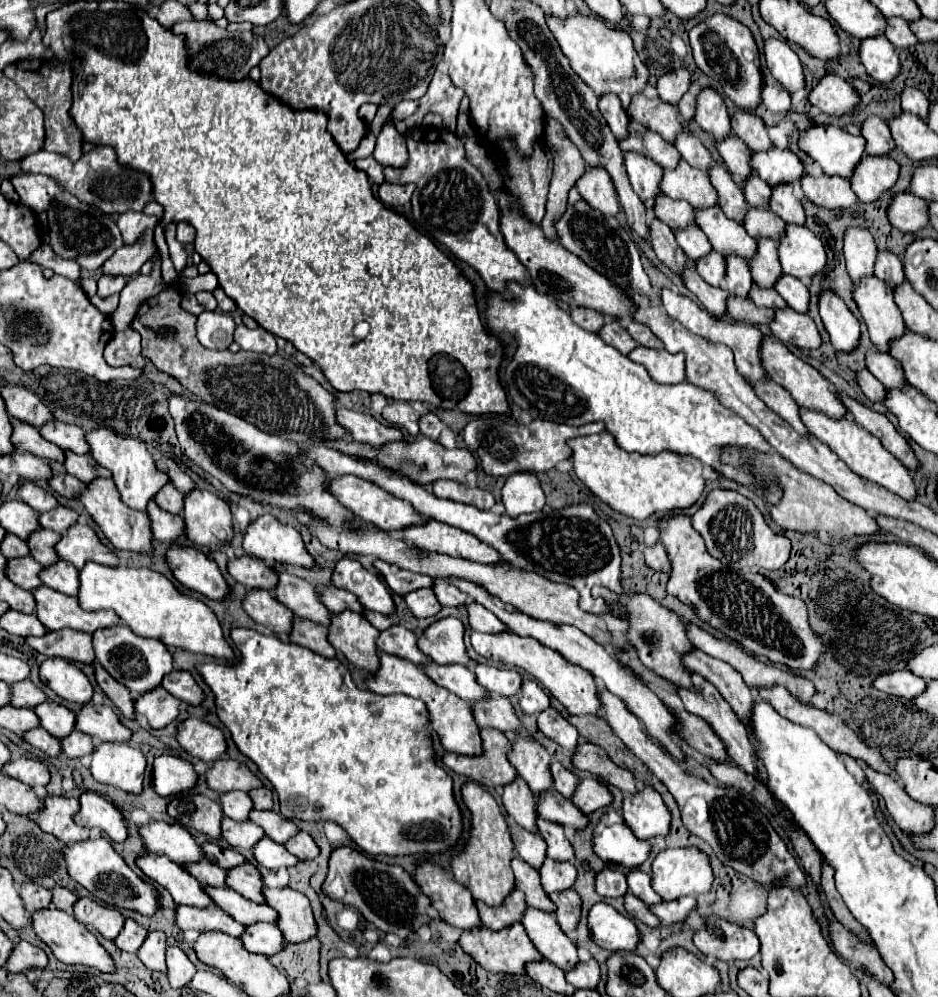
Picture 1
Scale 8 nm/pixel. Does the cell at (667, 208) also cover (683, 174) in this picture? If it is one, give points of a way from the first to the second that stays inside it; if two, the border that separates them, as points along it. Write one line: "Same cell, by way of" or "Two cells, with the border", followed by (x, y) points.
Two cells, with the border (661, 193), (665, 193), (672, 199), (687, 201), (695, 209)

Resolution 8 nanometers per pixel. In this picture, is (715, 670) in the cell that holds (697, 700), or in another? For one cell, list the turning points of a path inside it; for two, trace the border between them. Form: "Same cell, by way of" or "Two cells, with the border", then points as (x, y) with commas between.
Two cells, with the border (693, 672), (701, 675), (718, 689), (720, 695), (730, 704), (732, 711), (738, 716), (740, 723), (745, 728)

